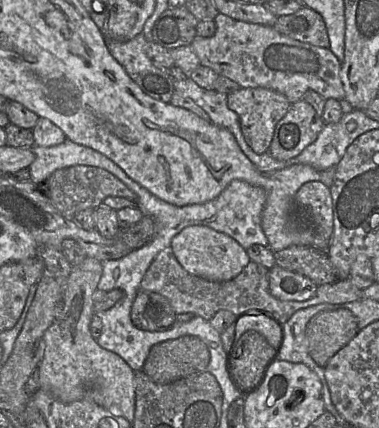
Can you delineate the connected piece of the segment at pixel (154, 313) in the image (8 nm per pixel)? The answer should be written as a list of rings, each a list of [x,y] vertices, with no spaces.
[[[139,290],[131,307],[133,325],[144,331],[165,331],[176,322],[176,314],[162,295]]]

